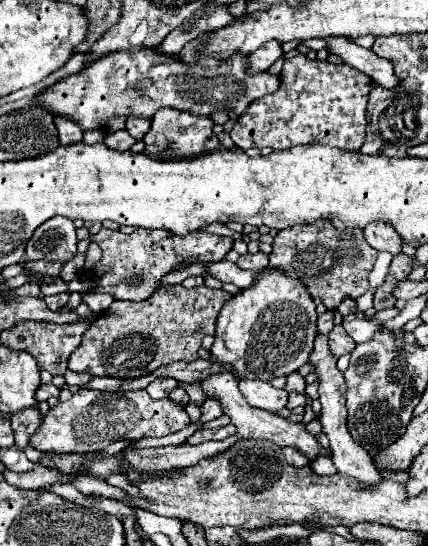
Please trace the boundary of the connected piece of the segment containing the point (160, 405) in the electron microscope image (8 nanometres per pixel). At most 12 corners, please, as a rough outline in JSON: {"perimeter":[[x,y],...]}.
{"perimeter":[[80,389],[42,419],[30,445],[94,453],[166,437],[186,409],[138,391]]}

